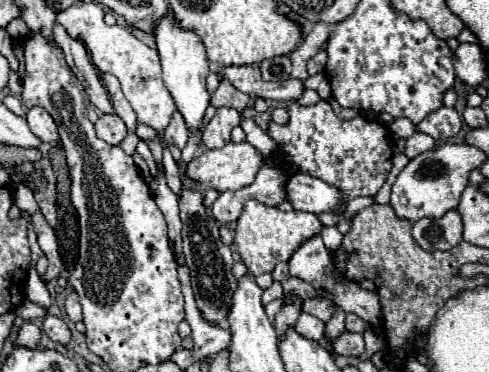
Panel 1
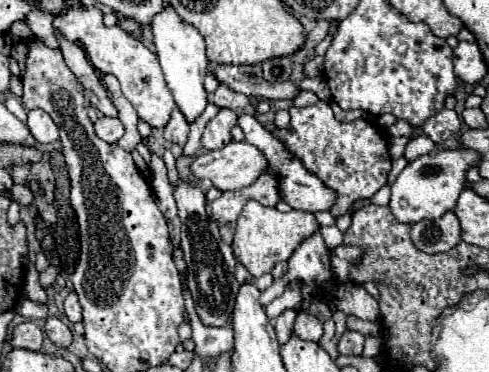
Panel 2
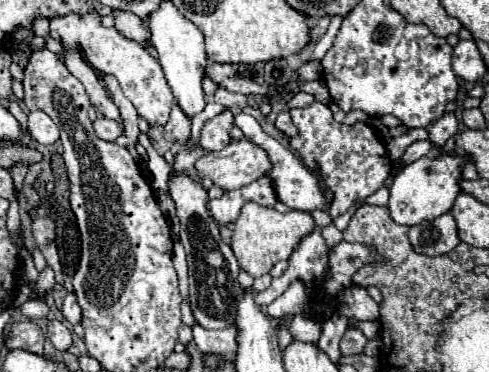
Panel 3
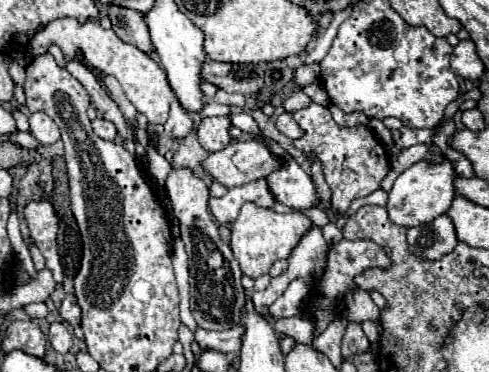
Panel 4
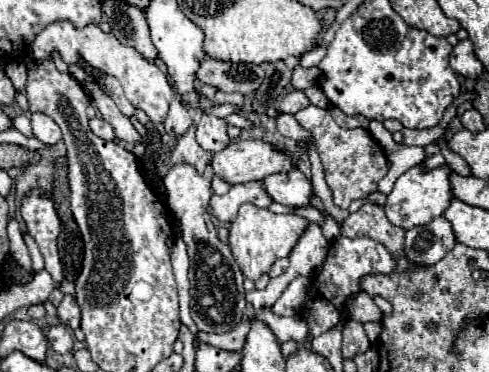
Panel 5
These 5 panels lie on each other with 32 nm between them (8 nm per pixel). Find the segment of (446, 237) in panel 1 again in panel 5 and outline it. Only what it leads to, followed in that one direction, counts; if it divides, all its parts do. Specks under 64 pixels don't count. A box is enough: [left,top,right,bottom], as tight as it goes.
[406,216,456,264]

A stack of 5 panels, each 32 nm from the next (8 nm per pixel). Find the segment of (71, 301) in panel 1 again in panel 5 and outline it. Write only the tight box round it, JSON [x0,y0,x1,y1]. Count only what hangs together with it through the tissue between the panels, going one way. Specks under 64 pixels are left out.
[58,294,80,330]

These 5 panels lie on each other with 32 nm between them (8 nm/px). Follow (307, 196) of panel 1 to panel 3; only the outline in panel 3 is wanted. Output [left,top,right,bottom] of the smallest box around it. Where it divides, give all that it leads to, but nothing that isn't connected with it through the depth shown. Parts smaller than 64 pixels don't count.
[234,112,332,212]

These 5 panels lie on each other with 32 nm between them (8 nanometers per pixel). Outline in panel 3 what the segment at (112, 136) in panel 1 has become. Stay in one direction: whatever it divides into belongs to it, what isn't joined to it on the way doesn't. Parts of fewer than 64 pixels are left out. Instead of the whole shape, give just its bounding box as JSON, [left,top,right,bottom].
[94,118,122,142]

